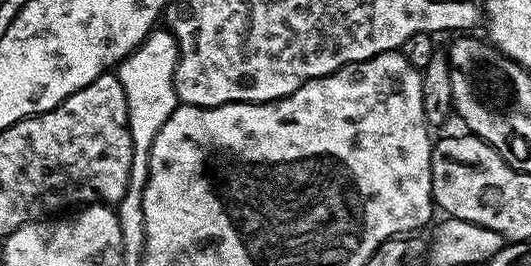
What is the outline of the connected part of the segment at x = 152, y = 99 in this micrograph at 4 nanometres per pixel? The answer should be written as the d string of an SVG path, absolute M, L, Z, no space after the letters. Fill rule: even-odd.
M153 30L143 42L118 65L118 75L128 103L128 125L132 139L132 165L128 189L118 205L121 217L144 215L144 187L148 184L148 163L154 146L154 138L158 138L158 130L166 126L166 118L178 107L176 91L172 83L176 73L176 63L180 51L176 45L176 37L171 31Z

